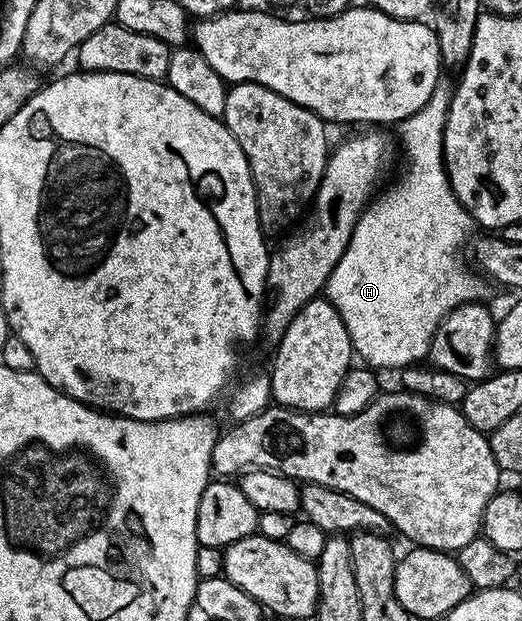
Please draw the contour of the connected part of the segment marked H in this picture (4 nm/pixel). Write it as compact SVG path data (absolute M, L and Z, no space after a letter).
M440 79L434 86L434 92L430 94L430 102L426 102L426 106L422 106L422 110L410 114L410 118L400 121L398 125L398 131L400 131L398 148L402 153L402 160L404 156L404 173L401 174L400 180L394 181L384 193L381 191L365 208L364 213L360 215L358 222L354 226L354 234L350 234L350 242L346 246L338 266L334 266L334 270L328 279L326 299L332 303L334 310L338 310L338 314L346 326L346 334L350 334L353 353L359 359L361 356L364 359L361 361L373 370L381 370L380 368L403 370L417 362L423 361L427 357L428 348L432 344L434 334L438 330L438 326L446 318L446 314L450 314L450 310L454 310L463 304L475 304L483 301L485 299L484 295L487 294L488 287L490 287L489 281L479 271L473 270L471 267L468 269L464 265L463 258L460 257L460 247L467 242L468 235L471 234L472 228L474 229L474 221L472 215L462 206L462 202L458 202L458 198L450 186L448 175L444 169L444 127L446 126L448 107L452 101L453 91L453 85L451 83L447 84L447 79Z

